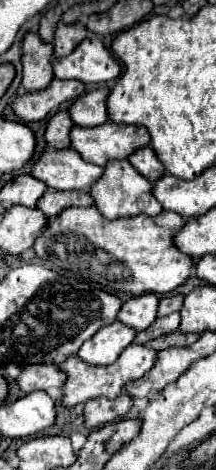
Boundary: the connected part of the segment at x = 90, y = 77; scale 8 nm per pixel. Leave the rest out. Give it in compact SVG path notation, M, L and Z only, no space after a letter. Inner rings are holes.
M84 39L70 55L52 59L56 79L78 79L84 85L98 85L118 77L120 65L100 39Z

